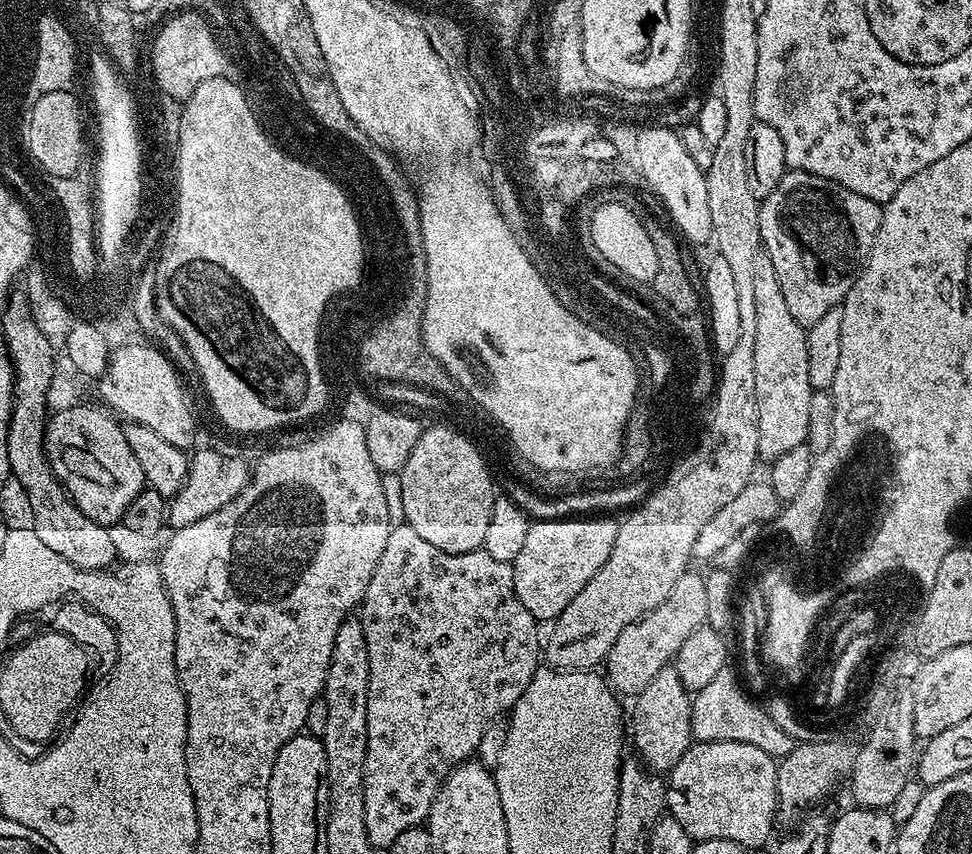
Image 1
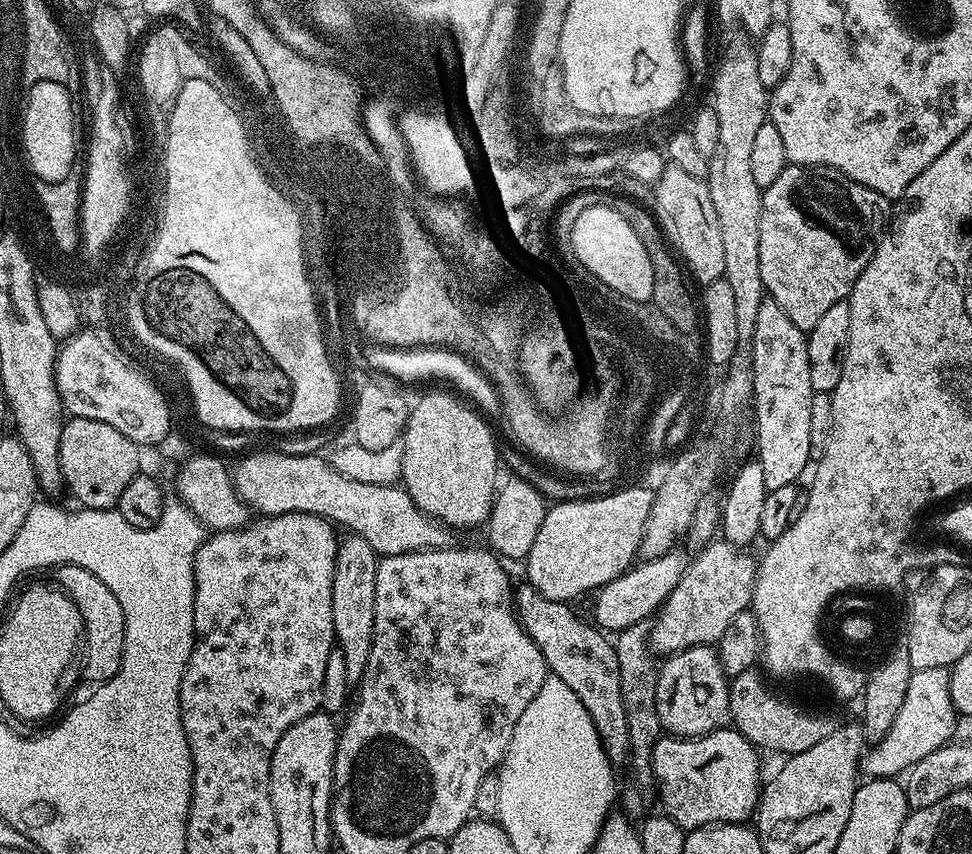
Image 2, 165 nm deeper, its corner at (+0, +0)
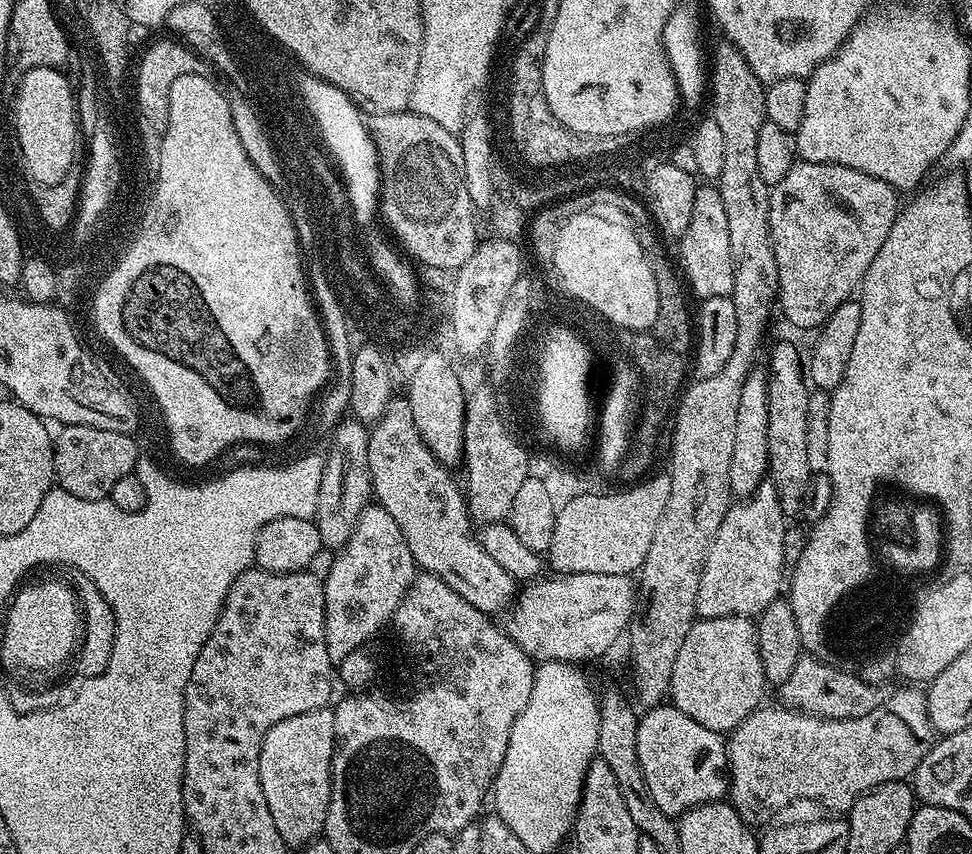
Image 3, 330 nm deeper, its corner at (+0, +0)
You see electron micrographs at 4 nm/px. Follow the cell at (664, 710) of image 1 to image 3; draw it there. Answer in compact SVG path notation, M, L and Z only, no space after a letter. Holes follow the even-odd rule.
M727 616L726 618L706 618L697 619L696 623L690 626L690 634L686 634L686 642L682 642L682 650L678 650L678 658L674 658L674 674L670 678L670 703L682 714L687 714L689 718L694 718L698 726L706 726L706 730L714 730L721 734L731 734L738 725L747 718L755 708L761 707L766 689L764 671L762 670L762 658L756 645L756 626L747 616Z

